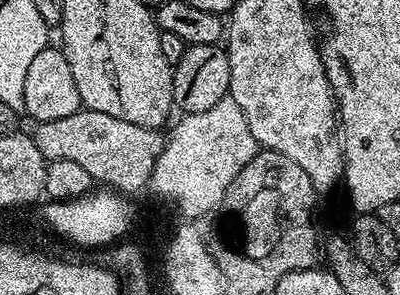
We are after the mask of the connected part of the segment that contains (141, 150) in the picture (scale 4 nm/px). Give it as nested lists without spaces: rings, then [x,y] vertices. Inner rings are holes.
[[[85,108],[72,112],[72,116],[63,116],[61,120],[37,123],[33,128],[36,148],[40,148],[47,162],[72,160],[87,170],[95,183],[103,182],[103,187],[126,196],[134,196],[137,190],[147,189],[164,143],[158,130],[140,128],[138,124],[128,124],[128,120],[116,120],[116,116]]]

